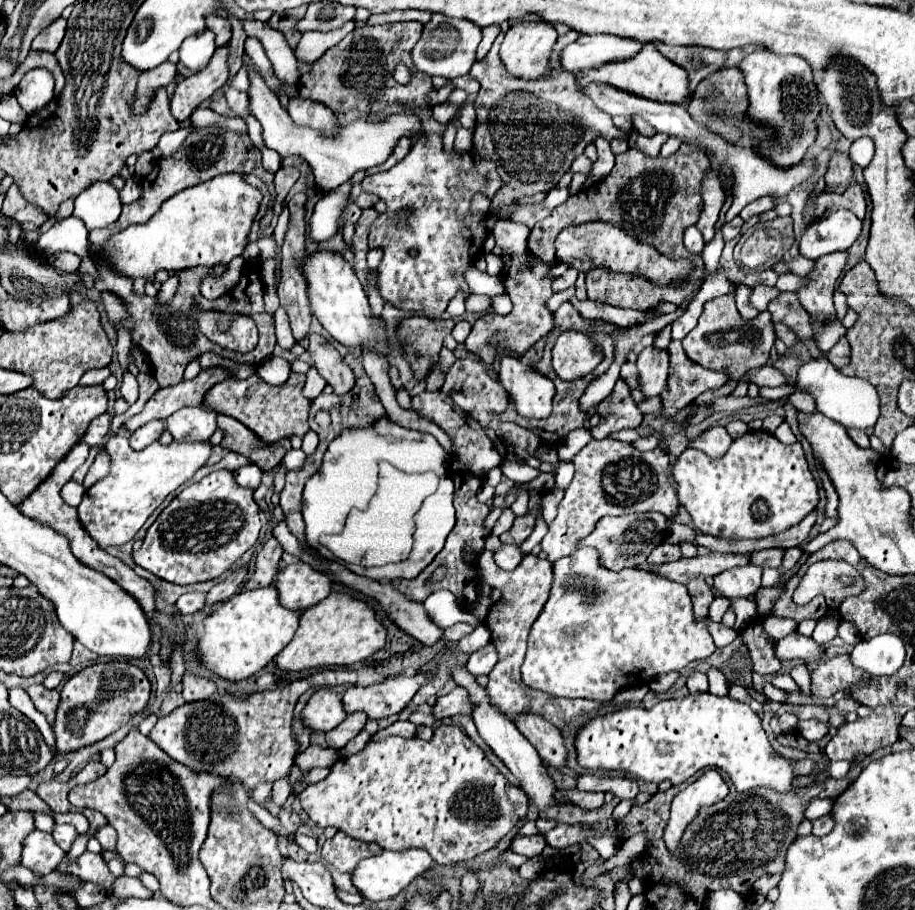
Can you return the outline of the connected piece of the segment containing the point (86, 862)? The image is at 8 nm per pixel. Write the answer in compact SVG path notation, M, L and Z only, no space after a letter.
M85 851L75 863L61 861L59 871L63 871L63 873L75 873L75 875L79 875L83 881L93 881L93 883L97 883L97 885L109 887L109 885L113 885L115 877L109 873L107 863L101 861L101 859L103 859L101 855Z

